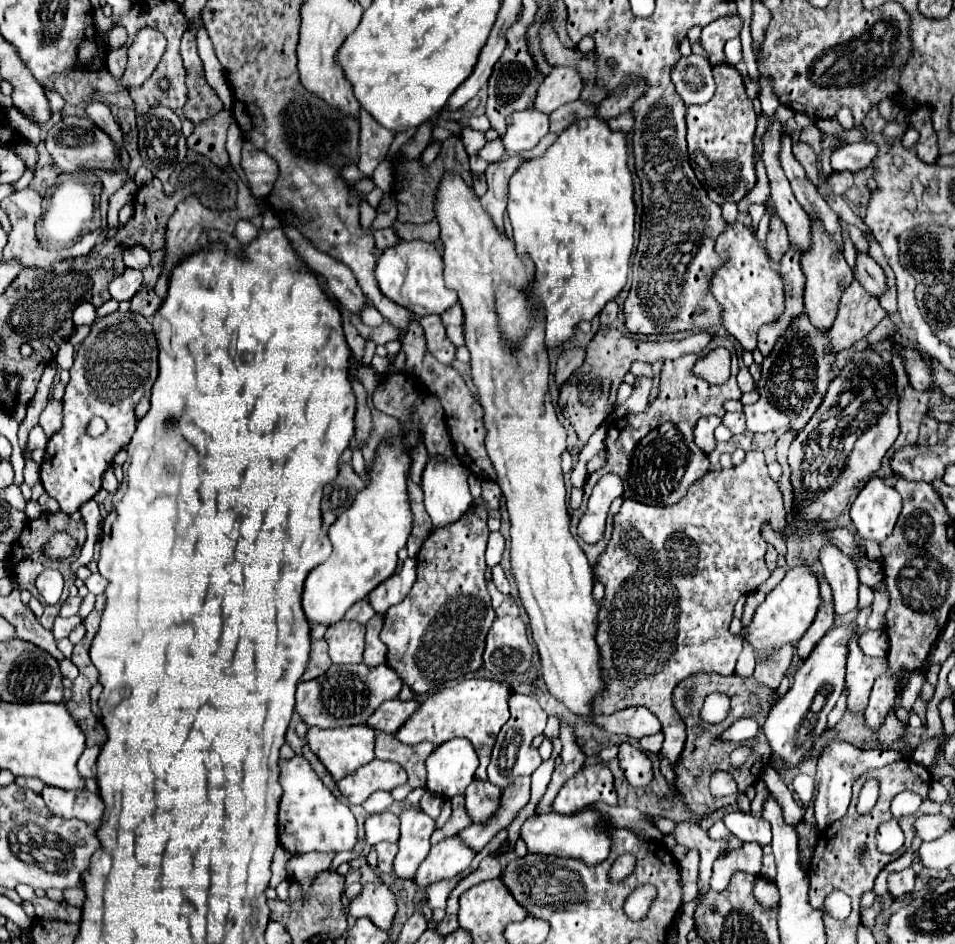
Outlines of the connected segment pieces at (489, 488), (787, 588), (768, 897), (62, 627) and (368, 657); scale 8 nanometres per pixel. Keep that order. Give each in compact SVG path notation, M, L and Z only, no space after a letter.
M483 481L483 501L487 501L491 509L497 509L499 495L501 495L501 491L499 491L497 483L493 483L493 481Z
M805 565L791 569L785 575L785 579L767 595L767 599L755 609L751 623L743 631L743 637L753 647L755 659L757 661L771 659L783 645L787 643L795 645L803 637L803 633L809 629L809 625L813 623L819 605L821 605L821 595L819 595L817 575L809 573Z
M763 877L757 879L757 885L755 885L753 893L755 893L757 901L759 901L761 905L769 907L769 909L779 903L779 891L775 889L775 883L771 883L771 881L763 879Z
M78 615L69 618L58 616L55 619L52 628L54 638L56 640L60 640L62 638L68 637L69 632L72 631L74 627L77 626L79 623L81 623L81 618Z
M375 615L367 623L367 635L365 635L365 653L363 653L363 663L367 667L377 667L387 661L387 645L379 639L379 631L383 627L383 617Z

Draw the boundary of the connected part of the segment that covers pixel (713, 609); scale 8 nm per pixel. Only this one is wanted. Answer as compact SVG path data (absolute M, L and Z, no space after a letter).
M749 451L745 461L739 467L731 467L731 469L723 469L723 471L709 471L707 475L703 475L701 479L697 479L687 497L683 497L683 501L679 501L677 505L671 507L649 507L649 505L639 505L637 501L625 499L621 505L621 511L615 515L615 523L613 523L613 535L611 541L607 545L607 553L603 557L599 557L599 565L595 567L595 577L597 581L601 581L605 585L605 597L603 603L599 607L597 613L597 633L595 633L595 643L599 647L599 655L601 655L601 669L603 669L603 681L605 681L605 689L593 699L593 713L615 713L621 711L625 707L647 707L651 713L655 713L655 717L661 721L661 731L665 735L663 747L659 751L659 759L667 759L671 763L671 767L677 765L681 751L685 747L685 723L681 719L681 715L677 713L677 709L673 707L673 689L685 681L687 677L695 675L695 673L719 673L719 675L733 675L735 671L735 659L739 659L741 655L741 645L743 639L739 635L731 635L729 633L729 623L733 619L733 607L739 601L739 597L753 593L759 585L763 585L769 579L769 569L765 565L765 539L761 537L761 525L763 521L769 521L771 527L783 537L783 525L785 525L785 509L783 509L783 497L781 491L777 487L777 483L769 477L767 473L767 465L763 459L761 451Z

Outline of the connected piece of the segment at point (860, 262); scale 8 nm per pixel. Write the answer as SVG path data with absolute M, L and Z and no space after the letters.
M857 253L857 265L853 267L853 277L863 285L865 291L881 295L885 291L887 279L883 269L871 259L869 253Z

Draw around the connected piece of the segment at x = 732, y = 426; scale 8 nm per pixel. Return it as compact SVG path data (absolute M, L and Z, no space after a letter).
M725 413L723 415L723 425L733 433L739 435L745 431L745 417L743 413Z

